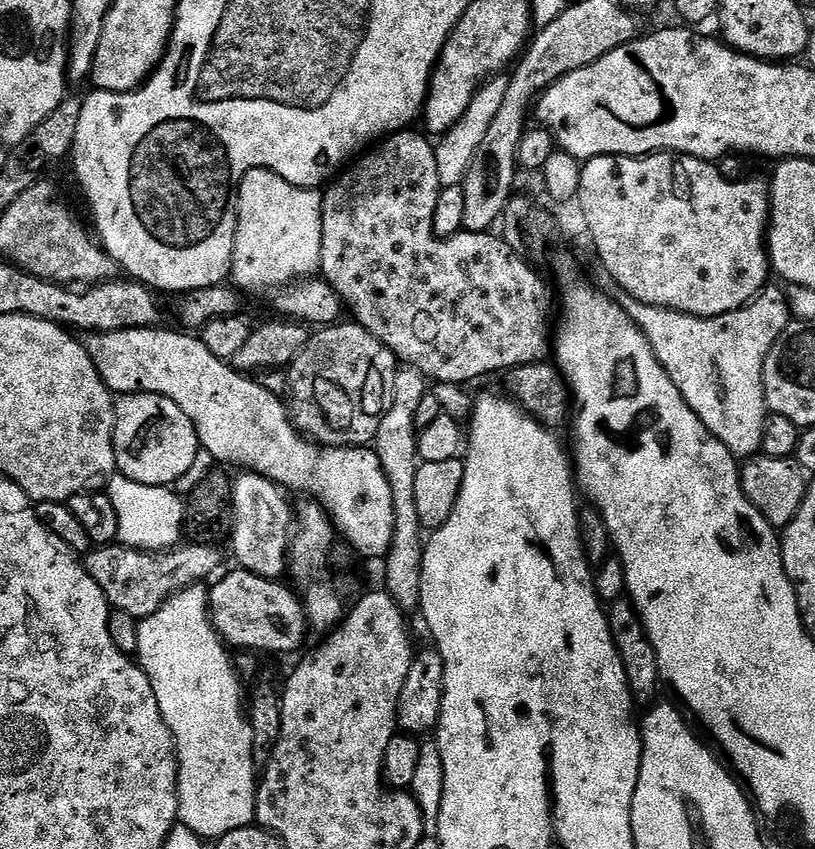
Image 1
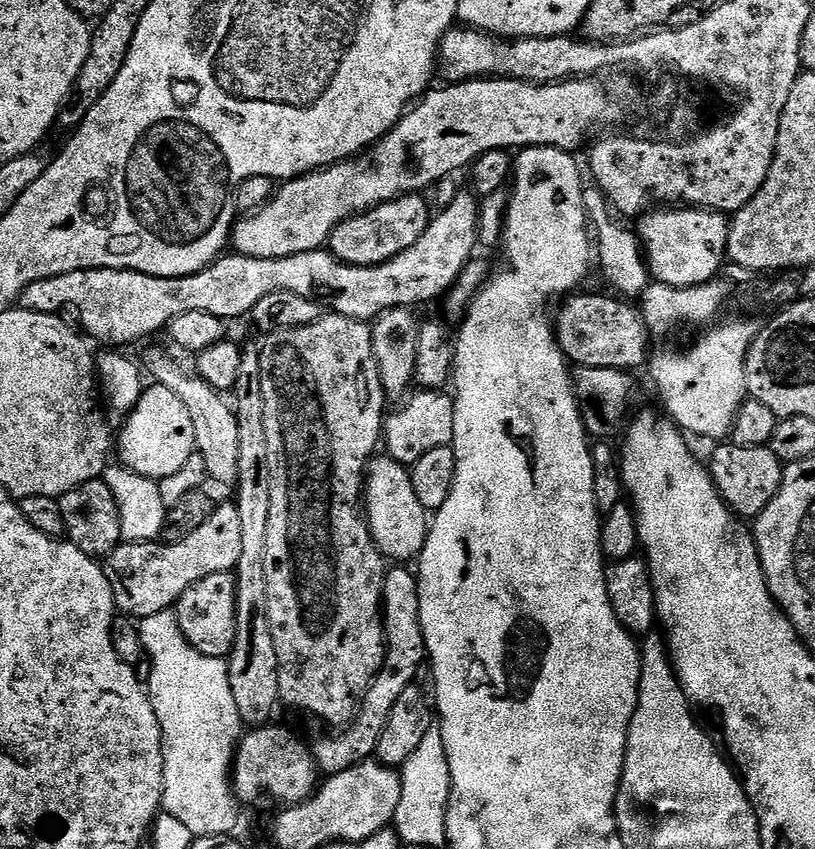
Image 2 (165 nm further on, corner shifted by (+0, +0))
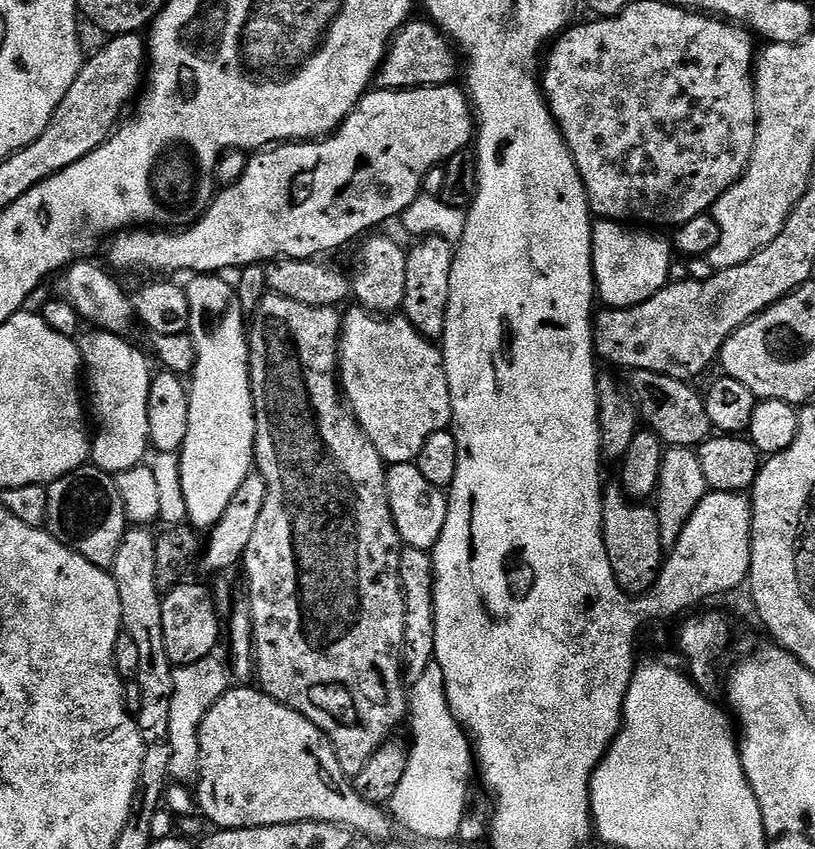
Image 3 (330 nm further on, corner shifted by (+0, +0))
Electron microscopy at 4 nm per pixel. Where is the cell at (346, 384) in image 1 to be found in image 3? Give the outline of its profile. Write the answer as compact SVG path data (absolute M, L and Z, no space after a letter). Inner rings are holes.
M269 294L262 298L256 311L250 316L248 332L248 365L252 379L252 397L256 411L256 454L255 467L266 484L266 502L262 514L258 514L258 526L254 526L254 538L246 546L242 569L244 580L248 583L246 603L254 622L254 650L256 651L256 674L258 687L270 698L284 704L290 710L302 714L325 736L336 751L338 762L345 776L354 778L370 754L384 745L385 740L408 716L408 697L406 680L402 675L404 655L404 631L406 630L406 610L404 591L400 581L400 554L402 541L390 514L390 502L386 490L388 477L384 459L374 450L374 442L356 424L348 411L338 383L338 357L340 355L341 313L336 308L319 308L294 302L285 296Z

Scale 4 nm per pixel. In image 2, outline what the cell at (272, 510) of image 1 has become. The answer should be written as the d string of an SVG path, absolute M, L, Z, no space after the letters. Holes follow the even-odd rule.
M152 348L148 352L148 357L142 360L143 367L146 369L147 375L153 381L162 386L166 386L166 390L171 390L182 403L185 404L186 410L190 410L190 418L194 421L194 438L196 439L196 452L204 459L204 468L217 480L220 484L235 485L238 478L238 422L236 421L236 413L233 405L223 400L225 398L214 386L208 385L200 375L187 372L174 357L168 352L163 352L160 348Z

